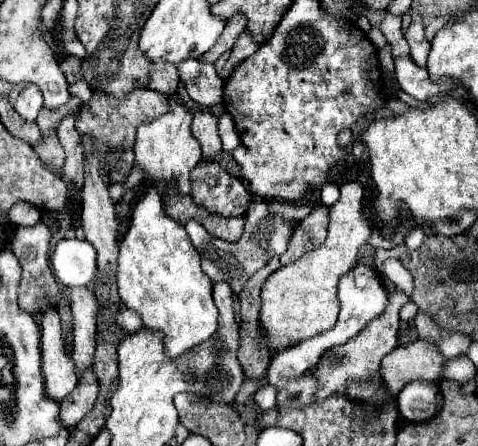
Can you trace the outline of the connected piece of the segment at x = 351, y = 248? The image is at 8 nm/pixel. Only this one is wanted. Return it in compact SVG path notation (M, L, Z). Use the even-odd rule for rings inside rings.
M357 181L340 186L340 199L330 207L330 227L326 243L298 261L280 267L262 285L260 325L264 345L270 353L282 351L290 345L306 341L322 331L334 327L338 319L338 291L336 285L360 259L360 249L366 245L372 229L362 215L362 185Z

